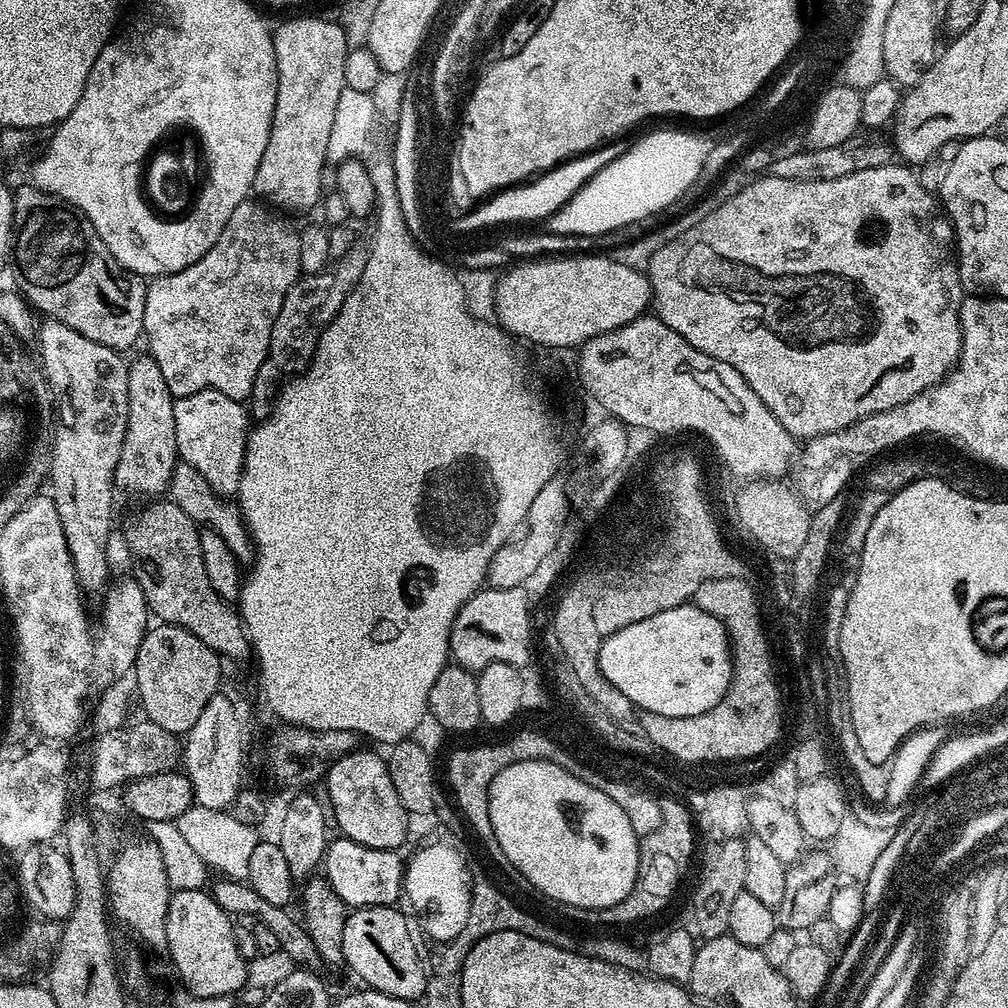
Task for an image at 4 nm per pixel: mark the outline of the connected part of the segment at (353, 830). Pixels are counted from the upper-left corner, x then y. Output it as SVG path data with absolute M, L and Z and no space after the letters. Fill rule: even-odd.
M358 751L346 752L328 767L326 804L331 819L334 824L336 819L340 827L339 835L345 840L387 852L403 849L404 839L408 836L410 813L402 806L398 792L394 790L394 782L390 782L385 757L381 753L379 756L376 752Z

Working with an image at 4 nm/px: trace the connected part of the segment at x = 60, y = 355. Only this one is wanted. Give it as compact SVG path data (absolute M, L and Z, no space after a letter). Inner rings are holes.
M45 319L38 328L38 341L40 340L40 352L38 352L39 367L42 369L42 376L48 379L48 388L52 391L52 400L56 403L56 432L51 433L54 448L54 468L50 477L50 495L54 506L58 510L58 518L62 522L62 534L66 534L66 546L70 550L72 565L76 571L76 580L80 583L81 589L85 593L103 593L109 587L110 569L106 558L106 540L114 529L112 523L112 492L114 493L114 481L116 479L116 467L118 458L122 454L122 442L126 438L126 422L128 421L128 364L123 360L121 353L110 346L102 346L102 342L94 342L91 338L86 338L83 334L78 334L78 330L70 330L57 320Z

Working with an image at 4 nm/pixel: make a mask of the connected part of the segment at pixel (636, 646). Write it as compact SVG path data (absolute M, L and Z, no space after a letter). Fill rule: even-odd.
M676 602L667 608L663 608L658 614L650 618L642 618L642 622L634 622L614 634L603 637L600 646L599 667L601 673L610 683L637 709L653 716L669 716L670 718L686 718L688 715L700 715L703 711L710 710L726 694L730 682L732 681L732 649L728 638L728 631L724 629L724 623L715 615L713 611L708 611L696 606L695 603Z

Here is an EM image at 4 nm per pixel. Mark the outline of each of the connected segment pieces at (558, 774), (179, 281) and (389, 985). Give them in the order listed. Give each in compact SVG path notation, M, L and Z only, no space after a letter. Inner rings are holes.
M534 759L516 761L512 765L506 766L504 770L499 770L494 780L490 782L488 800L492 838L498 842L500 856L503 859L508 859L542 895L549 896L550 899L557 900L560 904L569 904L572 908L605 908L605 910L611 910L619 906L628 897L638 874L640 841L634 826L630 826L630 818L626 818L622 806L618 806L613 799L608 798L601 790L596 790L587 785L582 776L575 777L552 761Z
M247 198L241 202L223 227L217 242L206 250L206 254L202 254L202 258L198 258L198 262L169 276L147 281L142 336L145 341L148 339L147 351L154 362L158 362L173 398L210 390L234 400L247 401L252 395L258 366L262 366L268 356L274 318L278 318L278 310L282 310L282 301L290 286L294 286L302 275L299 231L283 224L275 211L269 210L263 203L255 204L253 200Z
M399 907L358 908L348 913L348 921L342 930L342 950L344 964L352 967L352 972L360 980L365 980L369 989L384 992L394 998L402 998L413 1002L419 1001L424 995L426 968L422 963L422 952L416 949L412 941L412 932L408 929L408 920L399 912Z

